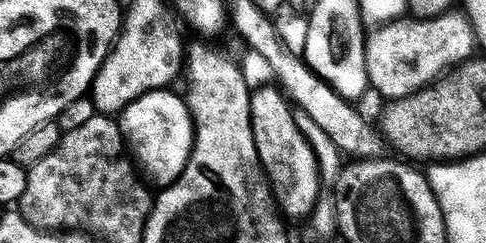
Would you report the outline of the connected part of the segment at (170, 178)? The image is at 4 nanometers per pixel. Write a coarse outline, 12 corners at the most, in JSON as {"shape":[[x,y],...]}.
{"shape":[[148,92],[119,123],[144,175],[177,183],[193,153],[188,103]]}

